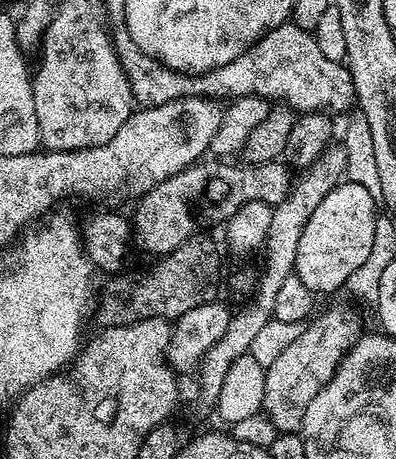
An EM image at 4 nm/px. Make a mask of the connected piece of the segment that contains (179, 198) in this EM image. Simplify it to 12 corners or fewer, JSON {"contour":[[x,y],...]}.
{"contour":[[188,165],[141,194],[131,229],[164,255],[244,201],[287,198],[291,169]]}

